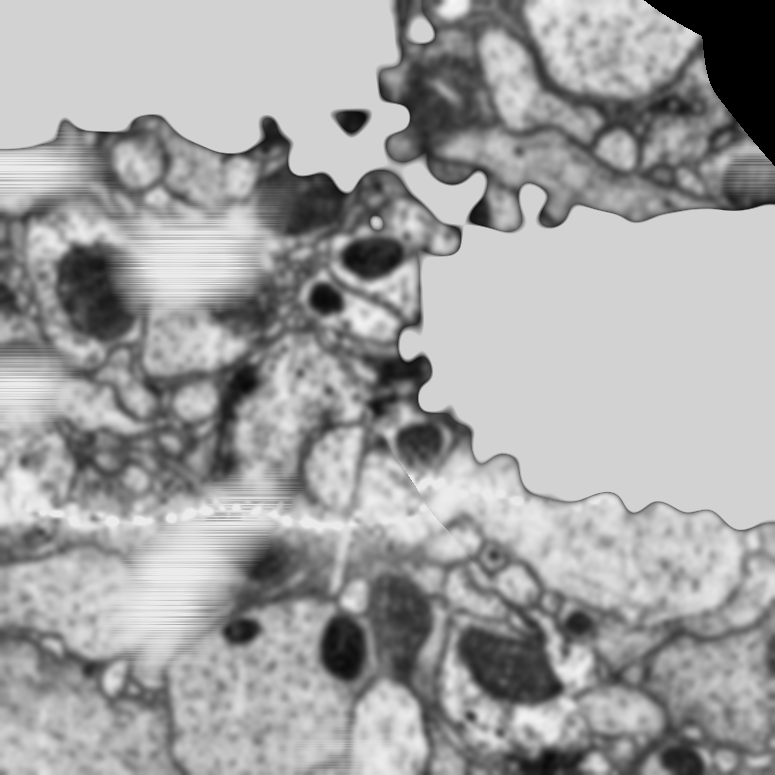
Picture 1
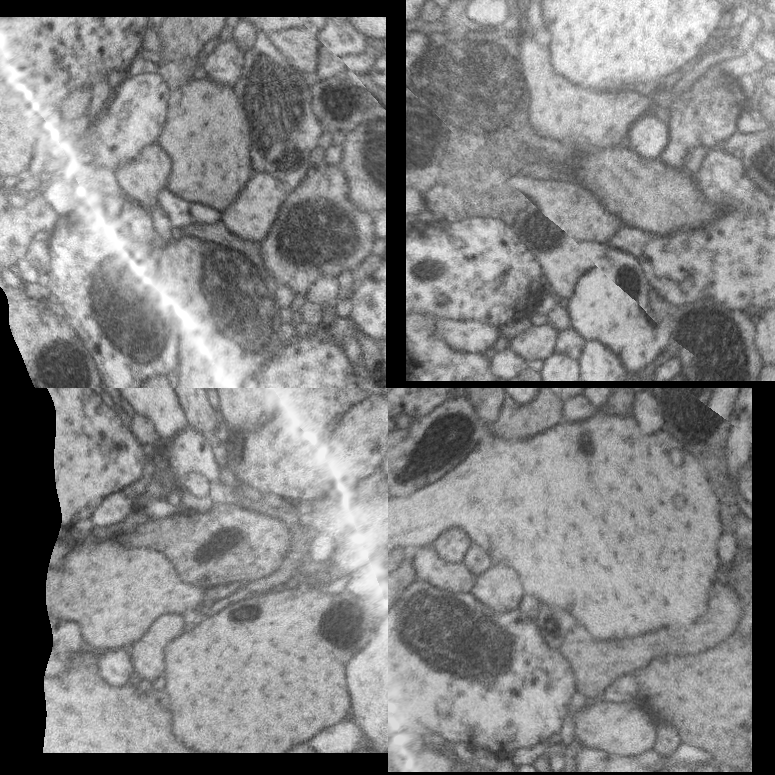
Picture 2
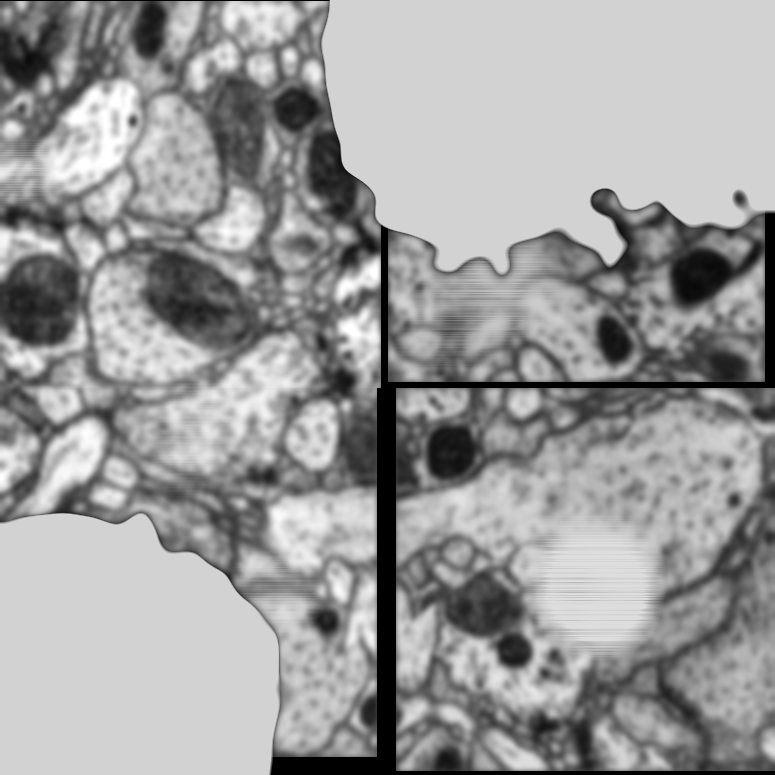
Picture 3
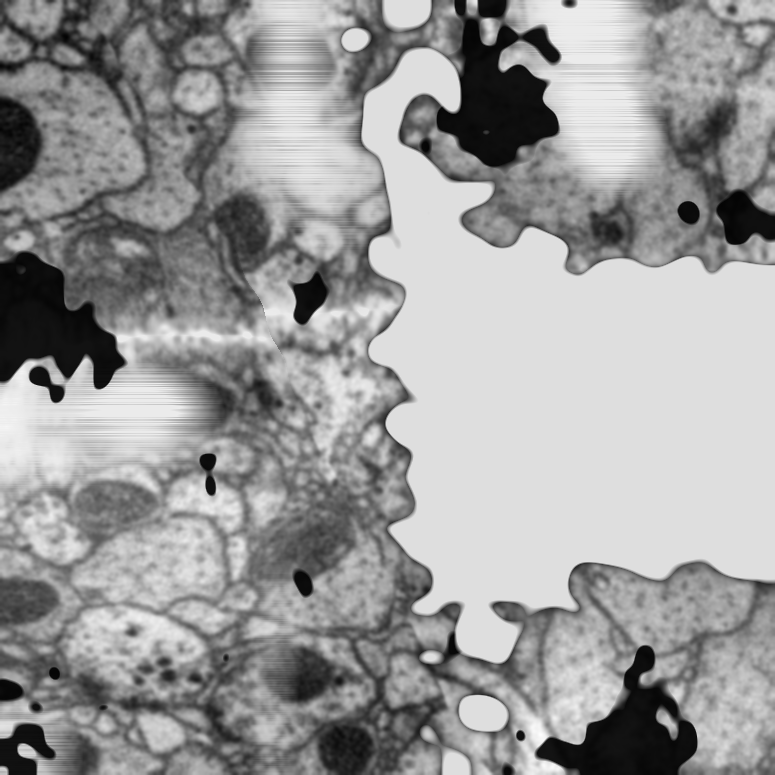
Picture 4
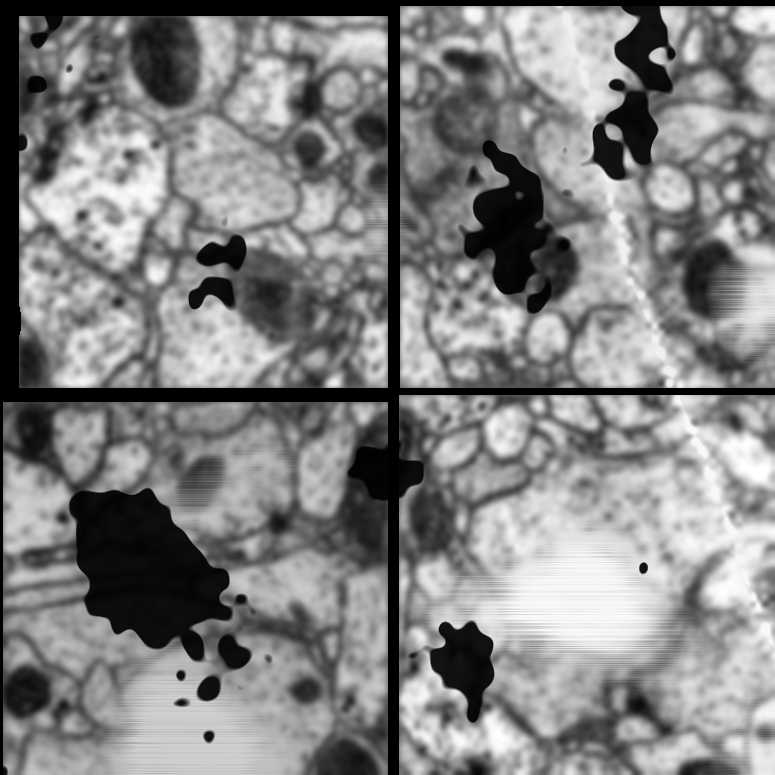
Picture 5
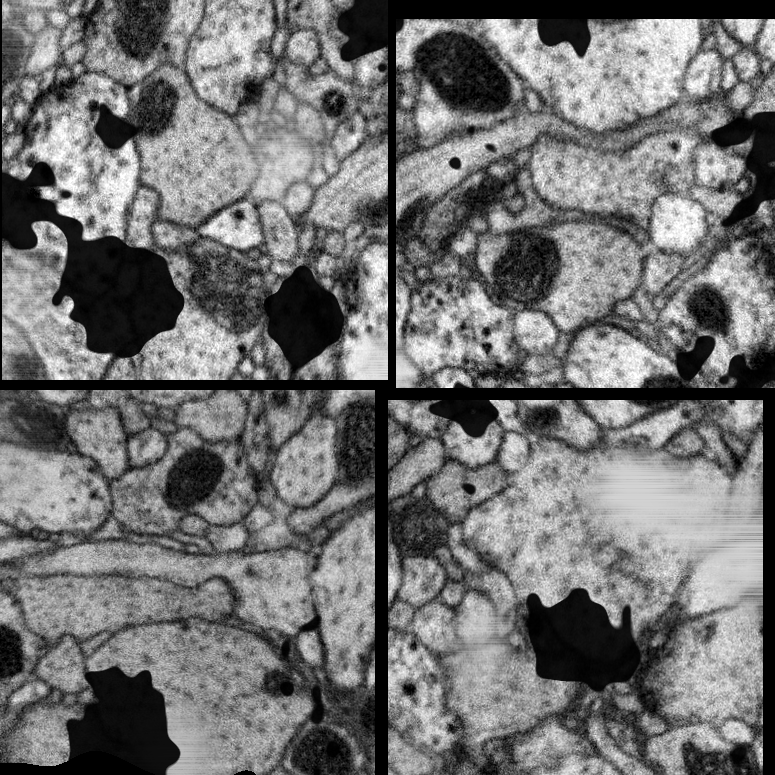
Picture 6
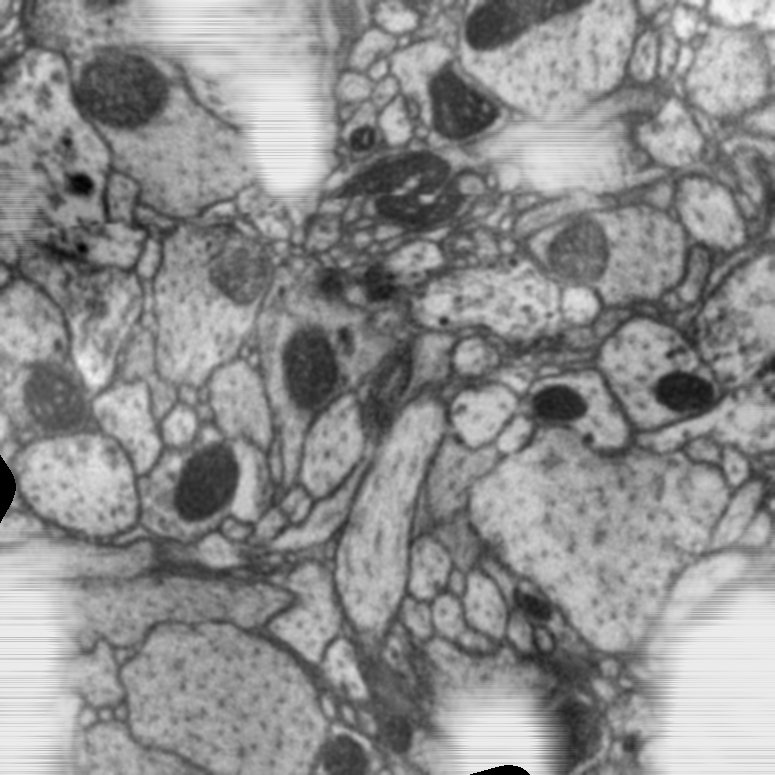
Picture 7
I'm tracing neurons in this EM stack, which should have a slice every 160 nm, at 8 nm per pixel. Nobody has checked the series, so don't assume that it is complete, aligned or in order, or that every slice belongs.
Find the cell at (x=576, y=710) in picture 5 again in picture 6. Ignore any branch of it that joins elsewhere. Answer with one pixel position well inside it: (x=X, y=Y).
(x=499, y=695)

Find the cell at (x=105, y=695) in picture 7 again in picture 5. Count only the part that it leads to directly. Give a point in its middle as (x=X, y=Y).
(x=100, y=699)

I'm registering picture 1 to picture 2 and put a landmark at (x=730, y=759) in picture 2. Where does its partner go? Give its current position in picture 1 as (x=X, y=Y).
(x=743, y=741)

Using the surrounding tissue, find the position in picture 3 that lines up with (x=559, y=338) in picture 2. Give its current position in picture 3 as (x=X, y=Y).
(x=500, y=342)

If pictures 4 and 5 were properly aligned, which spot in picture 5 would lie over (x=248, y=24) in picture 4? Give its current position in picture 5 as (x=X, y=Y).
(x=737, y=224)

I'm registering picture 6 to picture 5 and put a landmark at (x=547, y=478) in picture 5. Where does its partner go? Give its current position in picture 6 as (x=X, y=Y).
(x=536, y=469)

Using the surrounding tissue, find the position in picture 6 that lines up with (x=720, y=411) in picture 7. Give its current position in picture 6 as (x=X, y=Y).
(x=692, y=408)

